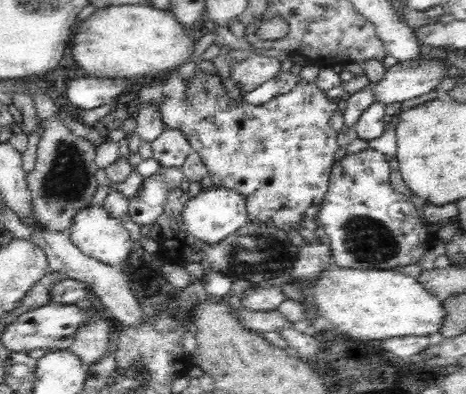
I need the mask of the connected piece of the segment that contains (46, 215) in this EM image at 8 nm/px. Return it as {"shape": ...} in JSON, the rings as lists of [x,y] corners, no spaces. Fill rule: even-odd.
{"shape":[[[45,93],[31,94],[38,116],[40,142],[32,175],[28,175],[30,192],[30,216],[40,231],[70,235],[75,215],[96,204],[95,196],[100,185],[96,181],[96,147],[84,137],[78,137],[58,118],[58,107]]]}

